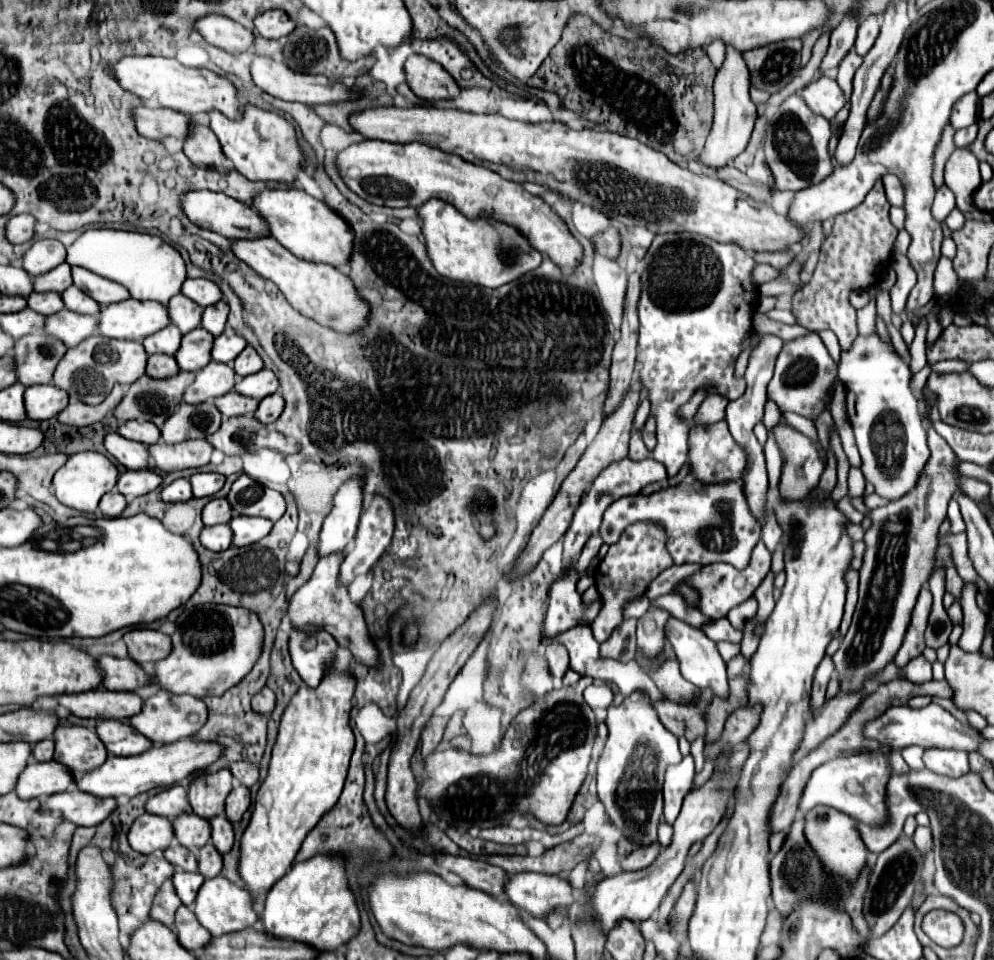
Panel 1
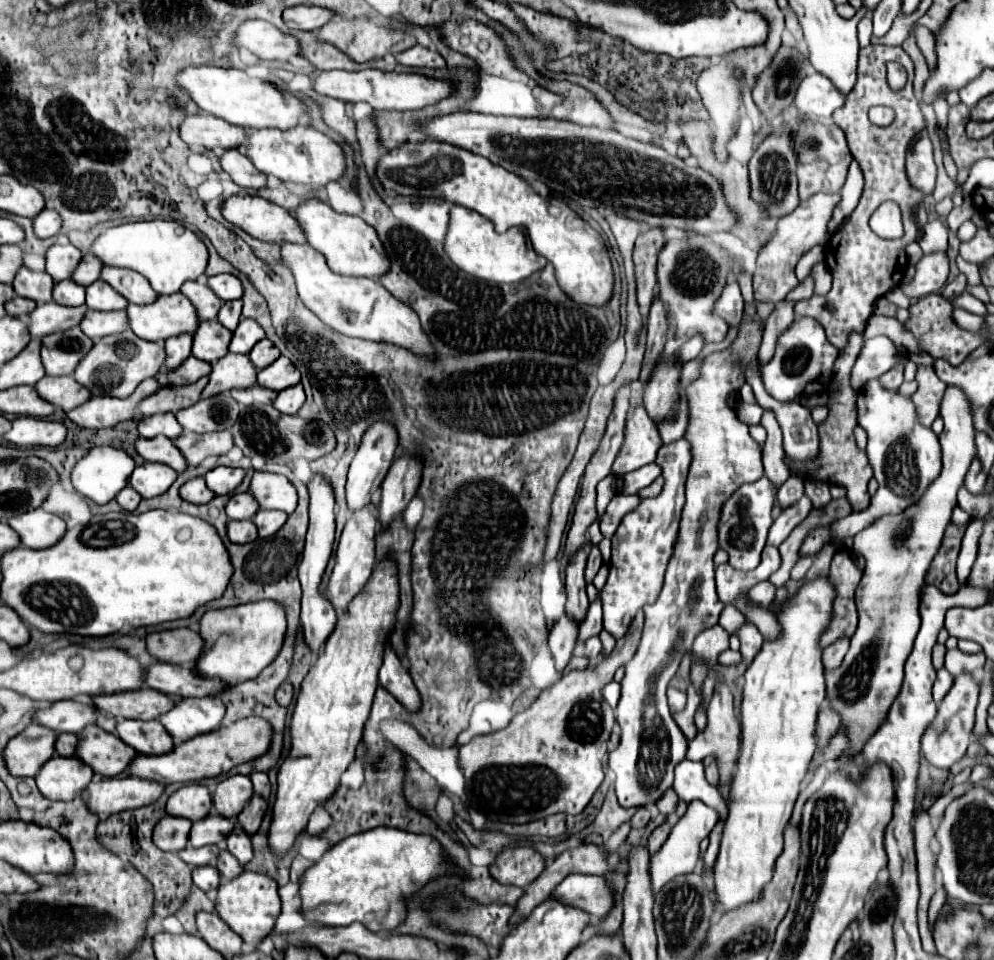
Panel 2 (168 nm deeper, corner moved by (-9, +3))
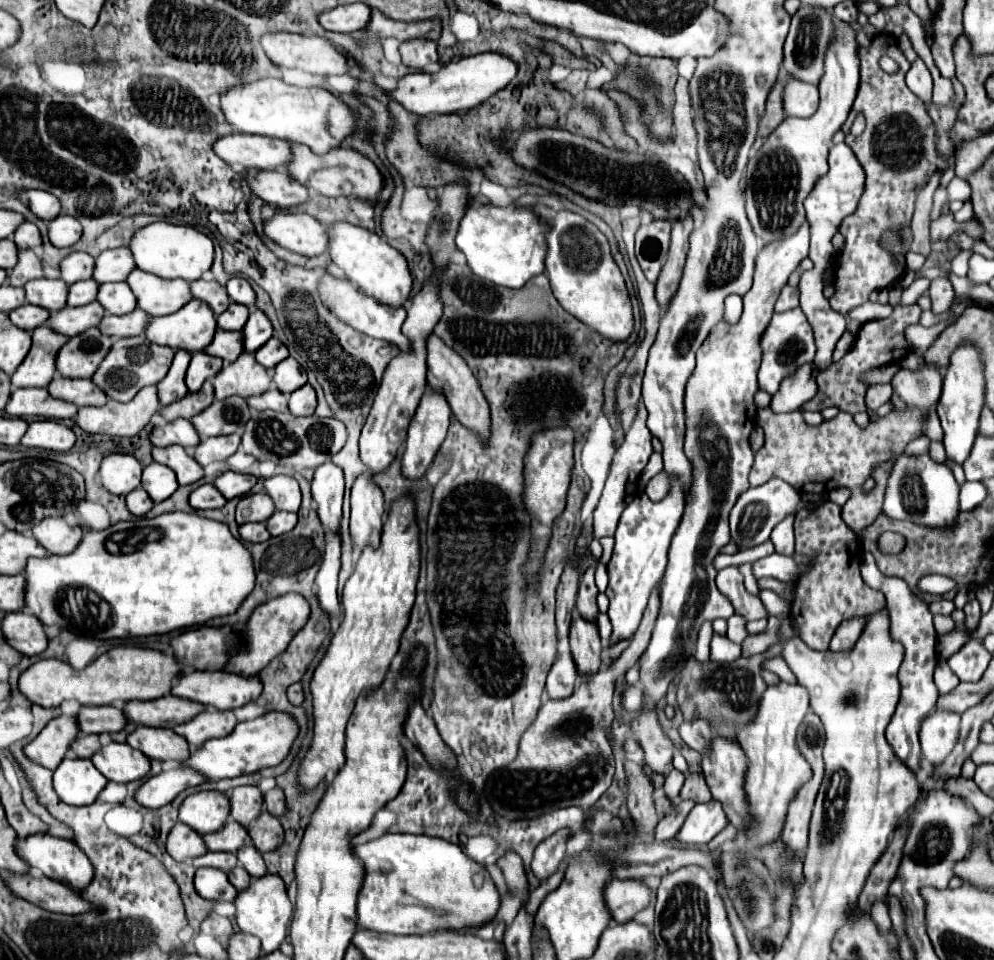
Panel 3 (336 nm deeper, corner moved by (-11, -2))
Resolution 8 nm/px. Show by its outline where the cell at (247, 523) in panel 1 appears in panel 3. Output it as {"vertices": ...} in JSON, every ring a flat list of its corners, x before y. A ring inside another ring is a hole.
{"vertices":[[275,512,269,520,267,520,267,528,271,532,271,536,279,536,285,532,291,532,297,524,297,514,295,512]]}

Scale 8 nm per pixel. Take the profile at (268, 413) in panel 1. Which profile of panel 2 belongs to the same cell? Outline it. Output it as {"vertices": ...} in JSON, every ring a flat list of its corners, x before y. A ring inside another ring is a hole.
{"vertices":[[297,383,297,385,293,385,293,387,283,389,283,391,277,395,273,407,277,407,277,411,281,411,281,413,285,413,285,415,289,415,289,413,295,415,295,413,299,411,299,407,303,405,303,401,305,401,303,385]]}

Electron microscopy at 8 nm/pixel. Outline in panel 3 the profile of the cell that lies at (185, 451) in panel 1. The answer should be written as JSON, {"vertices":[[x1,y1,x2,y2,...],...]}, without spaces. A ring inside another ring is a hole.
{"vertices":[[239,434,207,438,207,440,203,440,197,448,193,448,193,458,195,458,201,466,207,466,207,464,211,464,211,462,219,462,219,460,227,460,231,454,237,452,239,440,241,440]]}

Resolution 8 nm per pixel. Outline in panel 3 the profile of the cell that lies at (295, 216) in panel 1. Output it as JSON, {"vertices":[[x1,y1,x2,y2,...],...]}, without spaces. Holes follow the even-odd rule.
{"vertices":[[337,222,329,228,329,254,333,258,333,264,341,268,343,274,355,282,363,294,369,294,393,308,399,308,407,302,413,284,407,260,399,250,385,244,379,234,347,222]]}

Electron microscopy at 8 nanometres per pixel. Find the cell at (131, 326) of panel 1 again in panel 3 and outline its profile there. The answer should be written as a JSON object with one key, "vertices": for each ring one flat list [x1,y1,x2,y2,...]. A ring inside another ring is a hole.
{"vertices":[[191,300,179,312,151,318,145,336,163,346,183,348,187,352,203,350,215,336,215,314,201,300]]}

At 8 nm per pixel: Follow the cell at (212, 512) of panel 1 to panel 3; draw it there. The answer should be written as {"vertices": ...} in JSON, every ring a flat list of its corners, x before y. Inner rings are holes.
{"vertices":[[265,492,259,494,247,494,241,498,237,506,237,524,247,524,247,522,265,522,269,516,275,512,275,504,271,496]]}

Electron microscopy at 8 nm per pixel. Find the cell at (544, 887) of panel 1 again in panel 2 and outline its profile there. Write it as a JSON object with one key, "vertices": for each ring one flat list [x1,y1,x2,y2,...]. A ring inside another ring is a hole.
{"vertices":[[567,875,547,899,577,907,597,917,607,915,613,907,613,893,609,893,609,883,599,875]]}

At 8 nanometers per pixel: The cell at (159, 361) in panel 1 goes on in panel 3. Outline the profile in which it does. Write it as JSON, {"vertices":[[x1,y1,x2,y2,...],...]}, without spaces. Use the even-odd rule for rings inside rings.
{"vertices":[[195,352,189,368,187,368,187,388,189,392,197,392,207,378,213,378,223,366,223,360,217,356,207,356,205,352]]}

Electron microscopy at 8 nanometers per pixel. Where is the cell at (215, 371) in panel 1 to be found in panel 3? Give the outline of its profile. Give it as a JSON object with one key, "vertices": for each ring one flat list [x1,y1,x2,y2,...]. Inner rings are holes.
{"vertices":[[243,352,235,362,225,362,221,372,213,378,215,398,225,400,229,396,257,396,269,390,271,376,253,354]]}

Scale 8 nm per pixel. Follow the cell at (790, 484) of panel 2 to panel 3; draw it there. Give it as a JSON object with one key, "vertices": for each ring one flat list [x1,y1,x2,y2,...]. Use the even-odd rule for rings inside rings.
{"vertices":[[793,516,779,522,771,534,771,542,775,546,775,552,793,556]]}

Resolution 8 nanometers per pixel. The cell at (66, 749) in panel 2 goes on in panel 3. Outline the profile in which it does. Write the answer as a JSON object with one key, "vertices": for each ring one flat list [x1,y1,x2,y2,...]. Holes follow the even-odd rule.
{"vertices":[[79,734,77,740,71,744,71,752,79,758,91,758,95,752,99,752,101,740,97,734]]}

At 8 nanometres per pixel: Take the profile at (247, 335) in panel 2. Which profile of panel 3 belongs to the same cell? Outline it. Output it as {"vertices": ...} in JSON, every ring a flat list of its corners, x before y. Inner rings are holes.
{"vertices":[[255,310,245,324,245,350,261,348,273,336,271,320,263,310]]}

